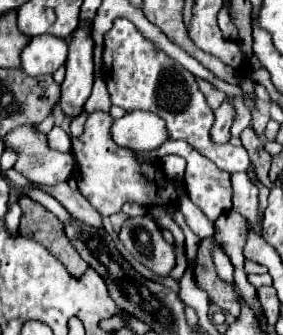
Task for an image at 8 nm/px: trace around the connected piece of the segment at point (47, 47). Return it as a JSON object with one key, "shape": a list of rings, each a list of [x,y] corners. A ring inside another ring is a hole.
{"shape":[[[35,36],[21,52],[21,68],[29,76],[53,74],[67,58],[67,42],[57,36]]]}

